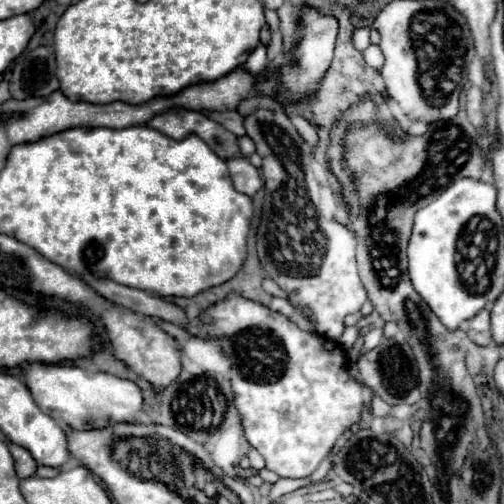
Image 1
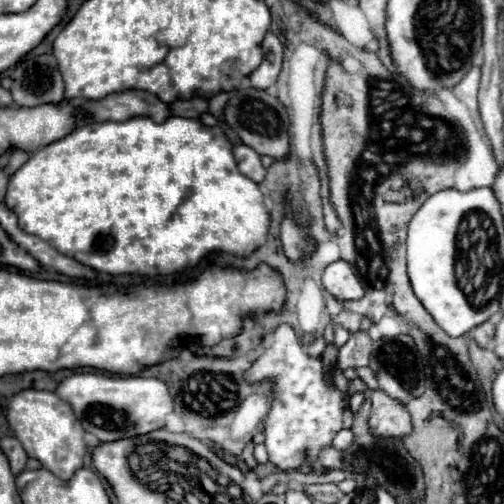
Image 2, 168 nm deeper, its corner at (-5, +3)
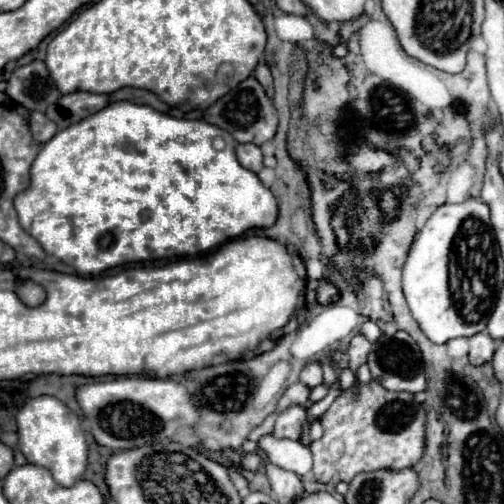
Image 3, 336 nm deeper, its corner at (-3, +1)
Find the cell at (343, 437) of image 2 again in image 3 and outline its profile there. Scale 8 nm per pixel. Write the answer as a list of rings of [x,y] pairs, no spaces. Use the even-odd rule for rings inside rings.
[[[376,380],[368,386],[360,386],[358,396],[350,396],[348,400],[346,392],[340,392],[320,418],[324,436],[312,442],[314,478],[324,484],[336,484],[352,482],[352,478],[362,472],[414,466],[424,454],[424,418],[424,408],[412,394],[384,390]]]

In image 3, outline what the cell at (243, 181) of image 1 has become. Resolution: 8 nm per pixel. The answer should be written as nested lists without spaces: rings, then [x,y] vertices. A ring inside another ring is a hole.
[[[238,144],[236,156],[238,156],[238,162],[252,172],[260,172],[264,168],[262,166],[262,152],[256,144]]]

